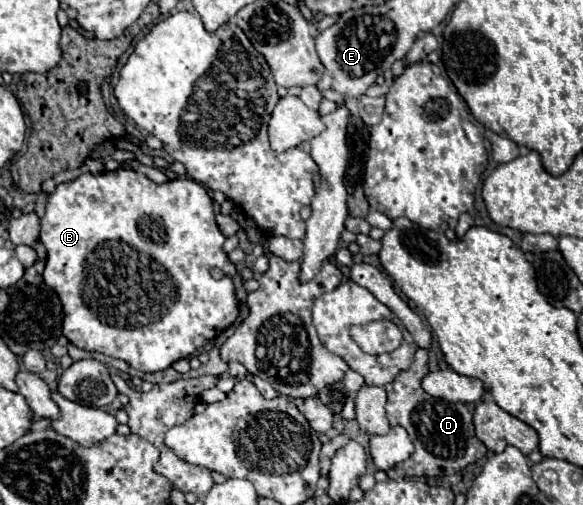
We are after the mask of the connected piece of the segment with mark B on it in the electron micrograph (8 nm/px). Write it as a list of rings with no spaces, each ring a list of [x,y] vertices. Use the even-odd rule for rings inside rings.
[[[118,168],[114,172],[104,172],[104,174],[82,174],[74,182],[68,184],[58,184],[54,194],[50,194],[48,204],[46,204],[46,214],[40,222],[40,234],[38,242],[46,248],[46,268],[44,268],[44,284],[58,294],[62,310],[64,310],[64,336],[78,348],[90,350],[90,352],[102,352],[112,358],[122,358],[126,360],[132,368],[140,372],[160,372],[168,366],[172,366],[176,360],[182,360],[190,354],[194,354],[200,346],[204,346],[208,340],[216,338],[220,332],[224,332],[230,324],[236,322],[238,318],[238,300],[232,284],[232,276],[236,274],[236,266],[228,262],[228,256],[222,252],[224,244],[224,234],[218,230],[218,224],[214,220],[214,210],[212,210],[212,200],[206,192],[204,186],[200,186],[192,178],[178,178],[178,180],[168,180],[164,184],[156,184],[144,174],[138,174],[128,168]],[[218,268],[224,272],[220,280],[212,278],[210,270]]]

